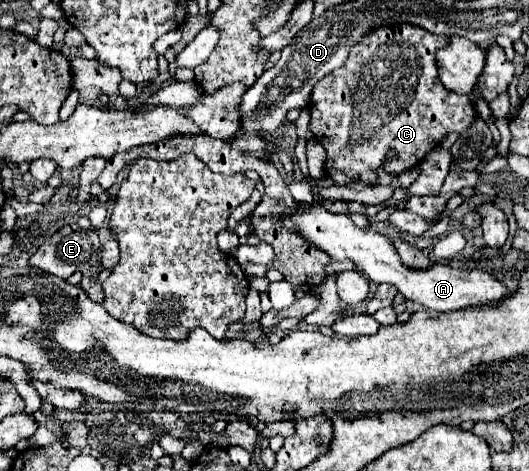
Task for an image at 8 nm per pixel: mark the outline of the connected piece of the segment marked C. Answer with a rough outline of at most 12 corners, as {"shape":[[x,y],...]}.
{"shape":[[377,28],[311,92],[337,184],[401,174],[475,120],[435,52]]}

